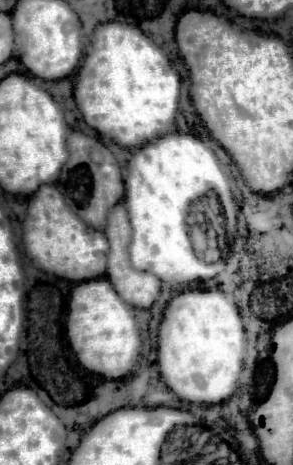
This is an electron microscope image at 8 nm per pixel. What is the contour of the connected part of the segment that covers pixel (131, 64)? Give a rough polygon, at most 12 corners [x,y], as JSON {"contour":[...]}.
{"contour":[[137,25],[95,27],[73,95],[127,149],[177,131],[179,73]]}

